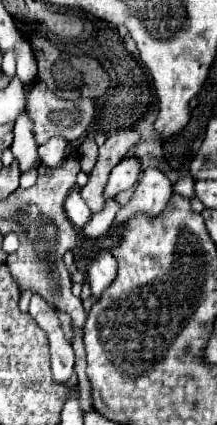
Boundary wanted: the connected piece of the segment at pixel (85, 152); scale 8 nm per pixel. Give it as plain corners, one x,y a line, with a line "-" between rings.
87,138
81,148
79,148
79,156
81,156
81,170
83,172
91,172
95,162
97,162
97,154
99,154
99,146
95,144
93,138

